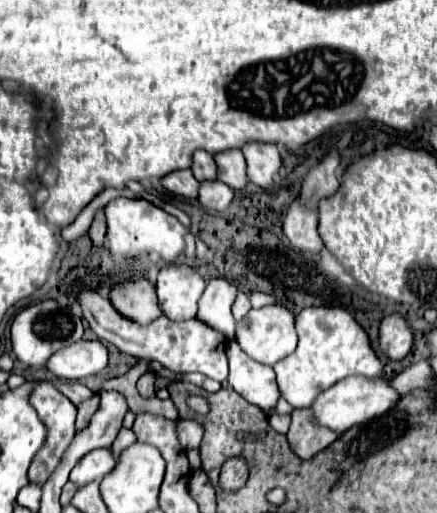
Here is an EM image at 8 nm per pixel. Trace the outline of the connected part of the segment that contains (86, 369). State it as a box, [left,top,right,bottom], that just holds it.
[47,342,107,380]

